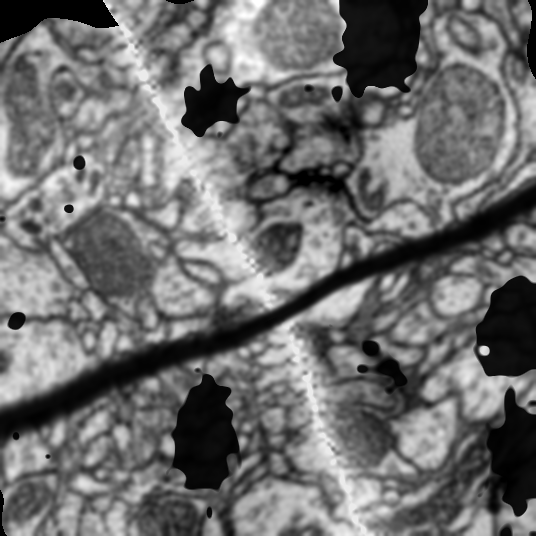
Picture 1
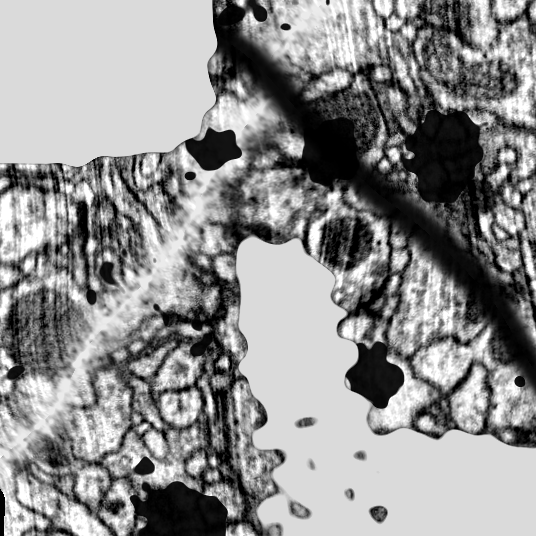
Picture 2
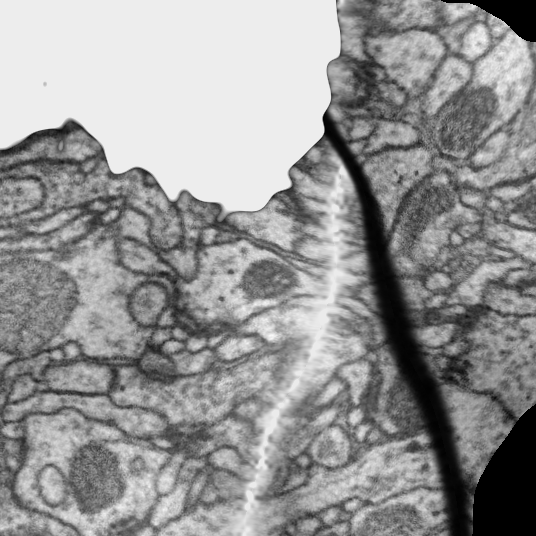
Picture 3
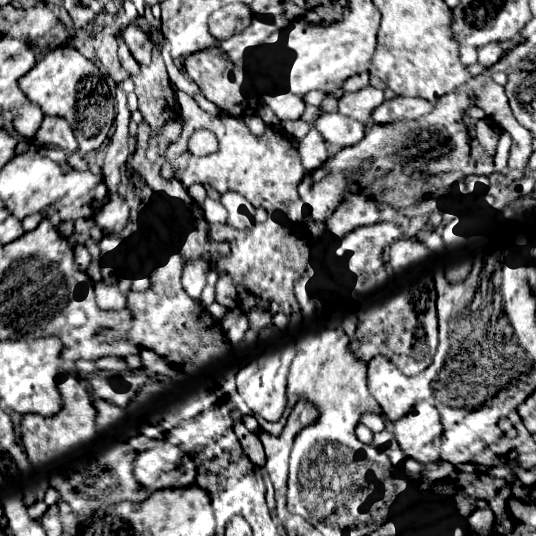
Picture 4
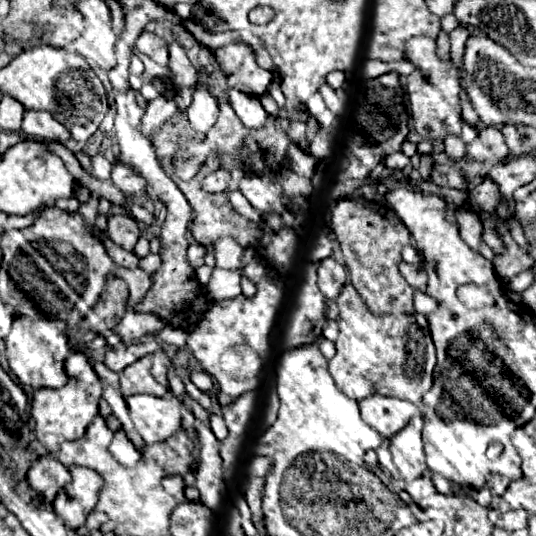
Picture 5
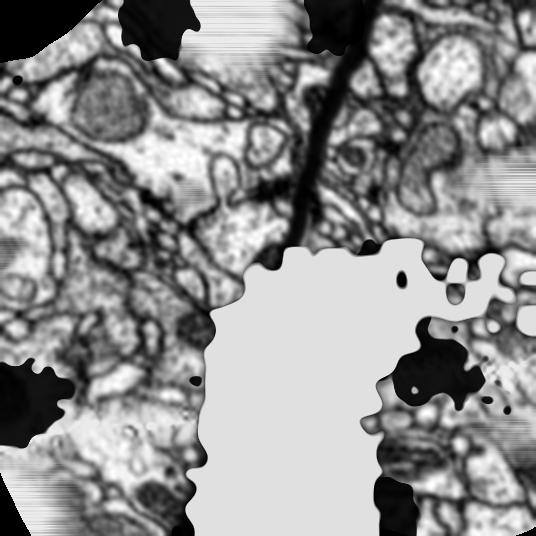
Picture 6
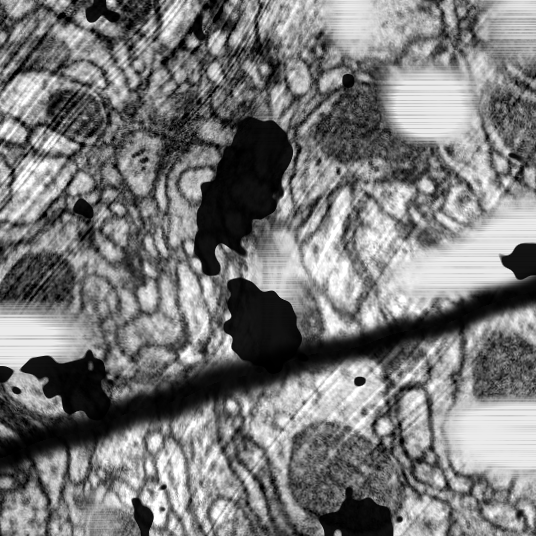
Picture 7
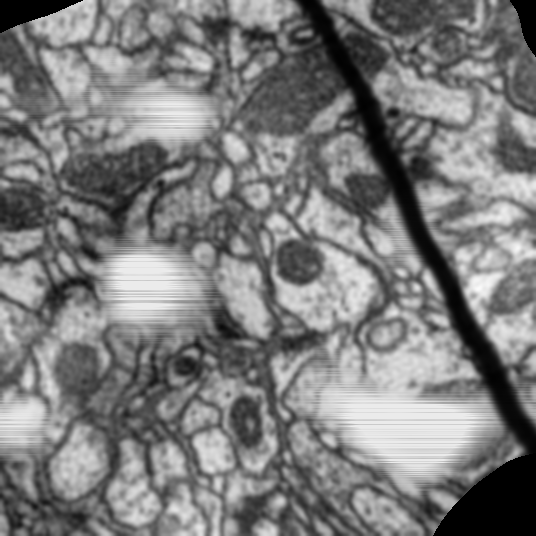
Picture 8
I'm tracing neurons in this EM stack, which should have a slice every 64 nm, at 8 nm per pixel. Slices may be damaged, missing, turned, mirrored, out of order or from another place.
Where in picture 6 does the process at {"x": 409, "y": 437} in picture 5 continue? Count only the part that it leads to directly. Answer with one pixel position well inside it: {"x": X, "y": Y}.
{"x": 95, "y": 215}

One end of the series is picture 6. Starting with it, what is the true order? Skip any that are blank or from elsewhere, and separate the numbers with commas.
6, 8, 3, 7, 1, 5, 2, 4

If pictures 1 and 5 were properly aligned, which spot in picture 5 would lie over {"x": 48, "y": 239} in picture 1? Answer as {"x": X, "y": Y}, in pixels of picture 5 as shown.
{"x": 398, "y": 65}

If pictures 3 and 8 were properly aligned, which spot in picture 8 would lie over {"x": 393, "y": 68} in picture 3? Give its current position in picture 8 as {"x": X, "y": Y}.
{"x": 38, "y": 284}

